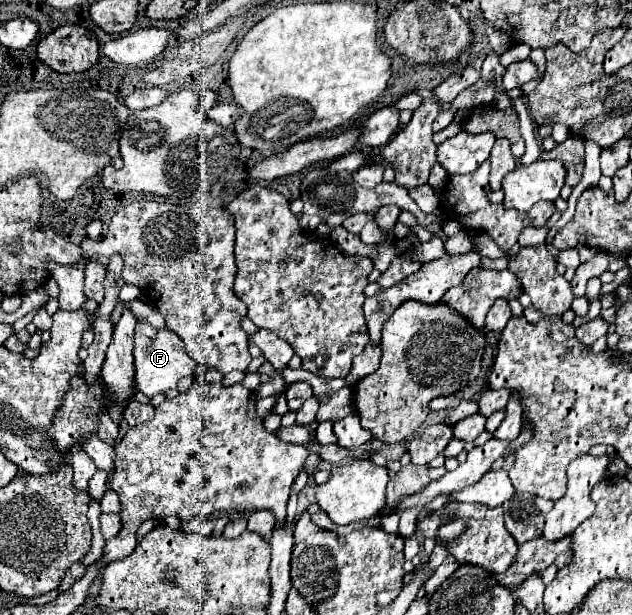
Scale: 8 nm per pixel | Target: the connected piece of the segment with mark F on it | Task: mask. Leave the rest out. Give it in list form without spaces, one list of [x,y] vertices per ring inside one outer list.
[[[146,322],[136,324],[136,342],[134,342],[134,364],[136,364],[136,386],[148,398],[164,394],[170,388],[176,388],[178,380],[192,376],[196,362],[184,350],[184,342],[170,330],[156,330]]]

